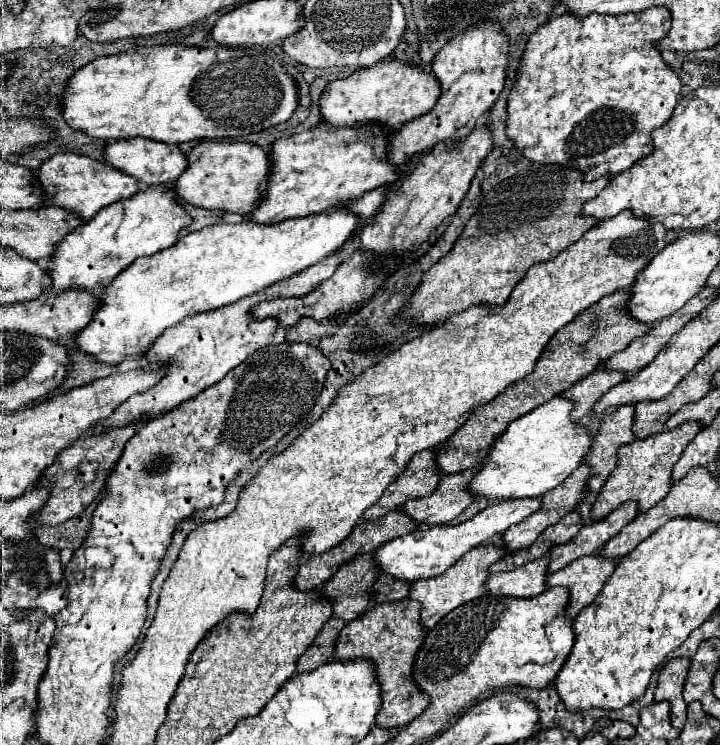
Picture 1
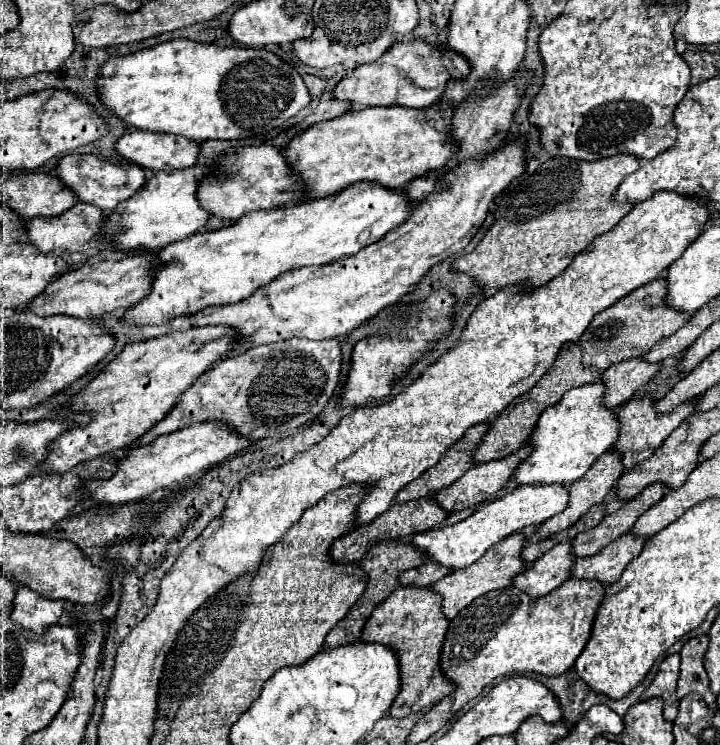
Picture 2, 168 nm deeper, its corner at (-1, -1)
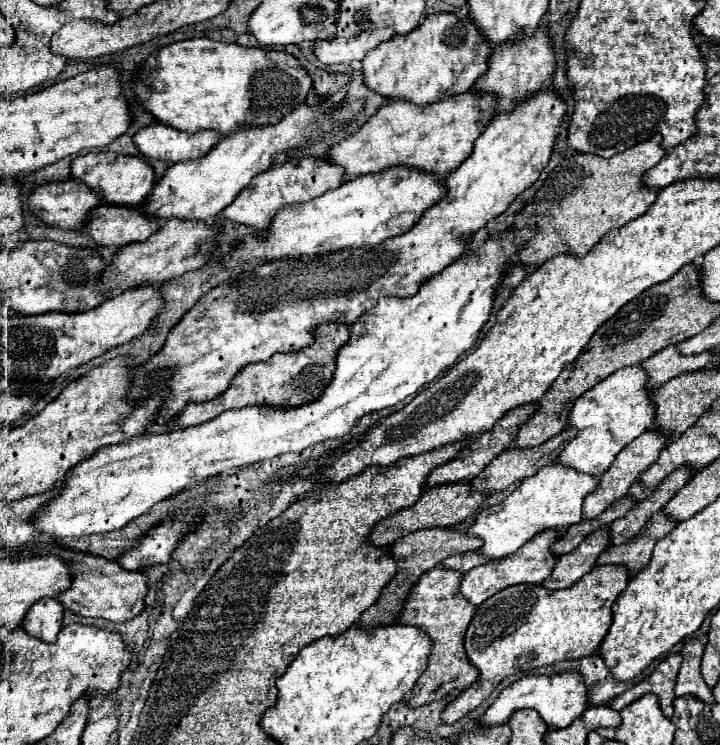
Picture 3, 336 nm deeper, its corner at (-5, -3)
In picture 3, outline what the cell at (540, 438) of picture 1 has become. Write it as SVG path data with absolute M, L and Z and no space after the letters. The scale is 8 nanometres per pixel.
M628 366L616 374L610 374L606 380L582 394L570 410L570 426L578 428L578 436L566 446L558 462L600 478L614 462L614 456L618 456L622 448L626 448L654 424L656 406L650 398L652 390L648 390L646 382L648 374L642 370L642 366Z

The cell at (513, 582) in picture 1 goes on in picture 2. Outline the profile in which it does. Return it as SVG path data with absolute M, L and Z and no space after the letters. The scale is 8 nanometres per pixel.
M560 542L560 546L548 550L542 558L532 562L528 570L514 576L514 586L522 592L528 592L532 598L550 594L564 580L570 578L570 568L576 558L570 554L570 542Z

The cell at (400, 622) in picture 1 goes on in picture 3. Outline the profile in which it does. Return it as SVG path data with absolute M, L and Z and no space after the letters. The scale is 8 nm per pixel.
M438 564L436 568L428 570L426 576L420 578L420 582L408 594L400 622L420 626L432 638L432 654L428 668L418 678L412 696L408 700L408 706L412 708L428 704L432 700L440 700L452 692L462 692L464 688L472 686L480 674L476 672L476 666L468 660L468 656L464 656L464 632L476 612L476 606L468 604L468 600L462 596L460 592L462 578L464 578L462 572Z

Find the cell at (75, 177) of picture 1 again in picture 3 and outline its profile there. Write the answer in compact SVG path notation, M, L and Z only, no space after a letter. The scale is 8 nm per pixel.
M88 152L84 156L78 156L72 160L72 178L84 182L92 190L100 194L100 198L106 204L118 204L118 206L134 206L138 208L144 204L144 200L150 196L154 188L154 168L138 158L138 156L126 156L116 152Z

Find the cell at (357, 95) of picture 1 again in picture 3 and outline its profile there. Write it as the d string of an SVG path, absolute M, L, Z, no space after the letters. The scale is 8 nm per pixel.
M452 12L428 14L424 22L406 36L376 46L362 60L366 86L388 98L404 98L416 104L430 104L454 94L468 92L474 82L488 70L492 48L484 44L480 28L468 16L458 18Z

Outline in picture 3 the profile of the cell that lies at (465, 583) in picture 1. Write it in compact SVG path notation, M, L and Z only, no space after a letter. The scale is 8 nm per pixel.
M546 530L546 532L540 532L528 544L524 544L520 550L516 550L512 556L506 556L506 558L500 558L500 560L492 560L488 564L472 568L470 572L464 574L464 580L460 584L460 592L468 598L470 604L478 606L478 604L482 604L484 600L488 600L490 596L494 596L496 592L504 590L508 586L514 586L514 584L540 584L540 582L544 582L552 574L554 564L558 560L558 556L554 556L552 550L550 550L550 546L556 540L558 540L558 530Z

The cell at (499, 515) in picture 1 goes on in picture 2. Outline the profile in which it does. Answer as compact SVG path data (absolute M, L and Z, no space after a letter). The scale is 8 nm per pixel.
M562 484L556 486L518 486L514 492L480 506L472 516L466 520L452 524L452 526L440 526L440 528L430 528L426 532L414 534L410 544L416 546L420 552L430 556L436 564L448 568L448 570L458 570L466 568L472 562L476 562L490 546L500 542L502 538L510 536L512 532L518 532L526 526L538 526L544 520L552 518L554 514L562 512L568 504L568 488Z

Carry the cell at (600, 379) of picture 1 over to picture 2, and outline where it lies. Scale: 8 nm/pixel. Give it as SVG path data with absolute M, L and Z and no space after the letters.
M630 358L618 364L612 364L602 376L600 382L604 384L604 406L610 410L620 408L626 400L632 398L632 394L646 386L654 374L658 372L658 364L644 362L642 358Z

